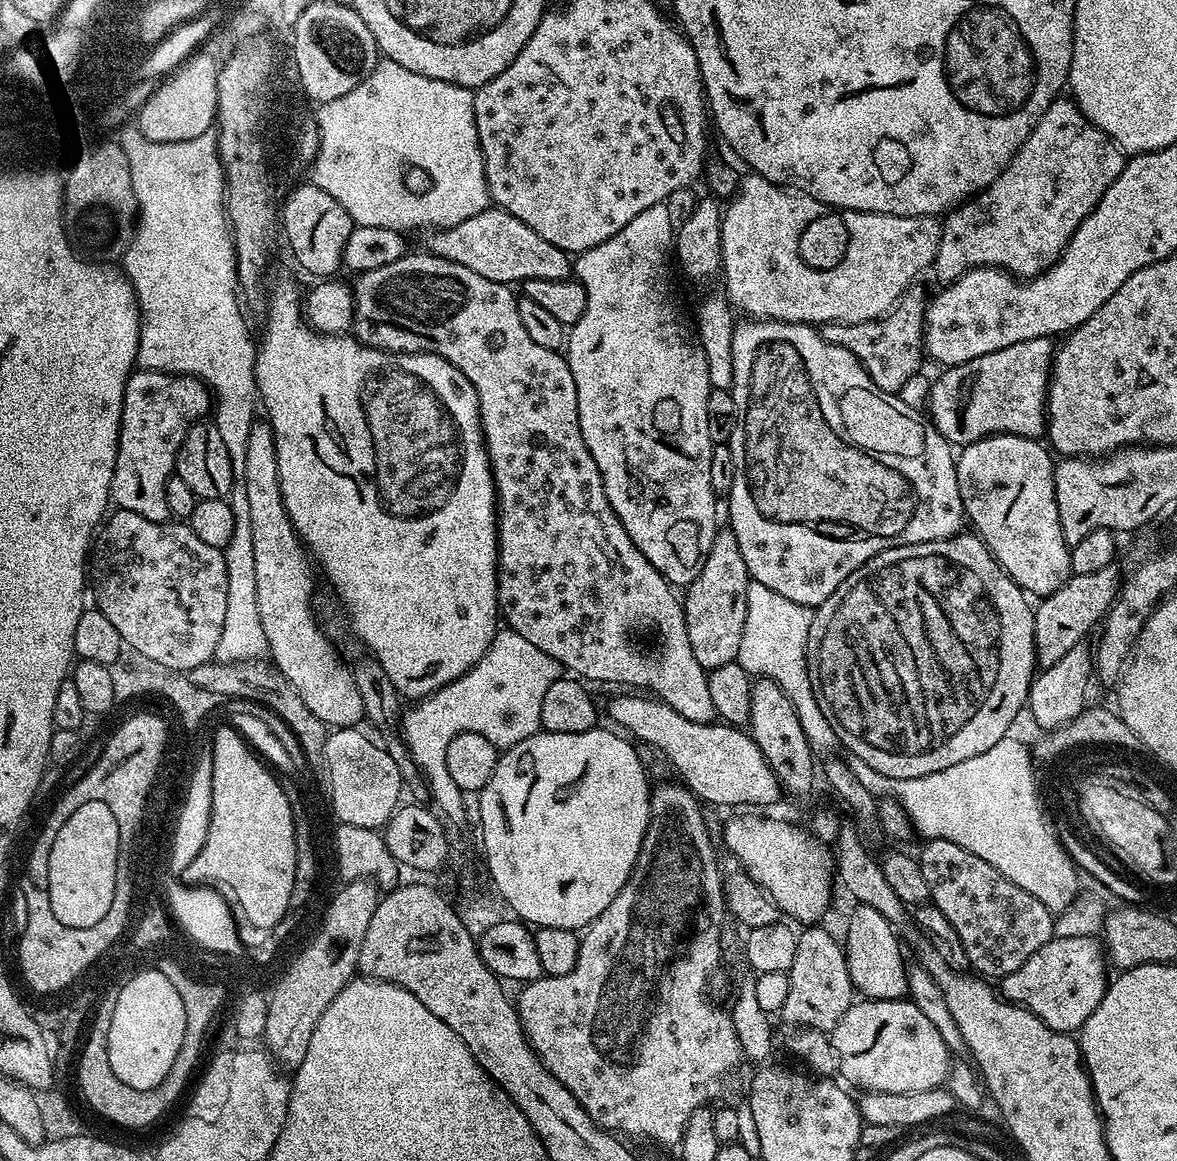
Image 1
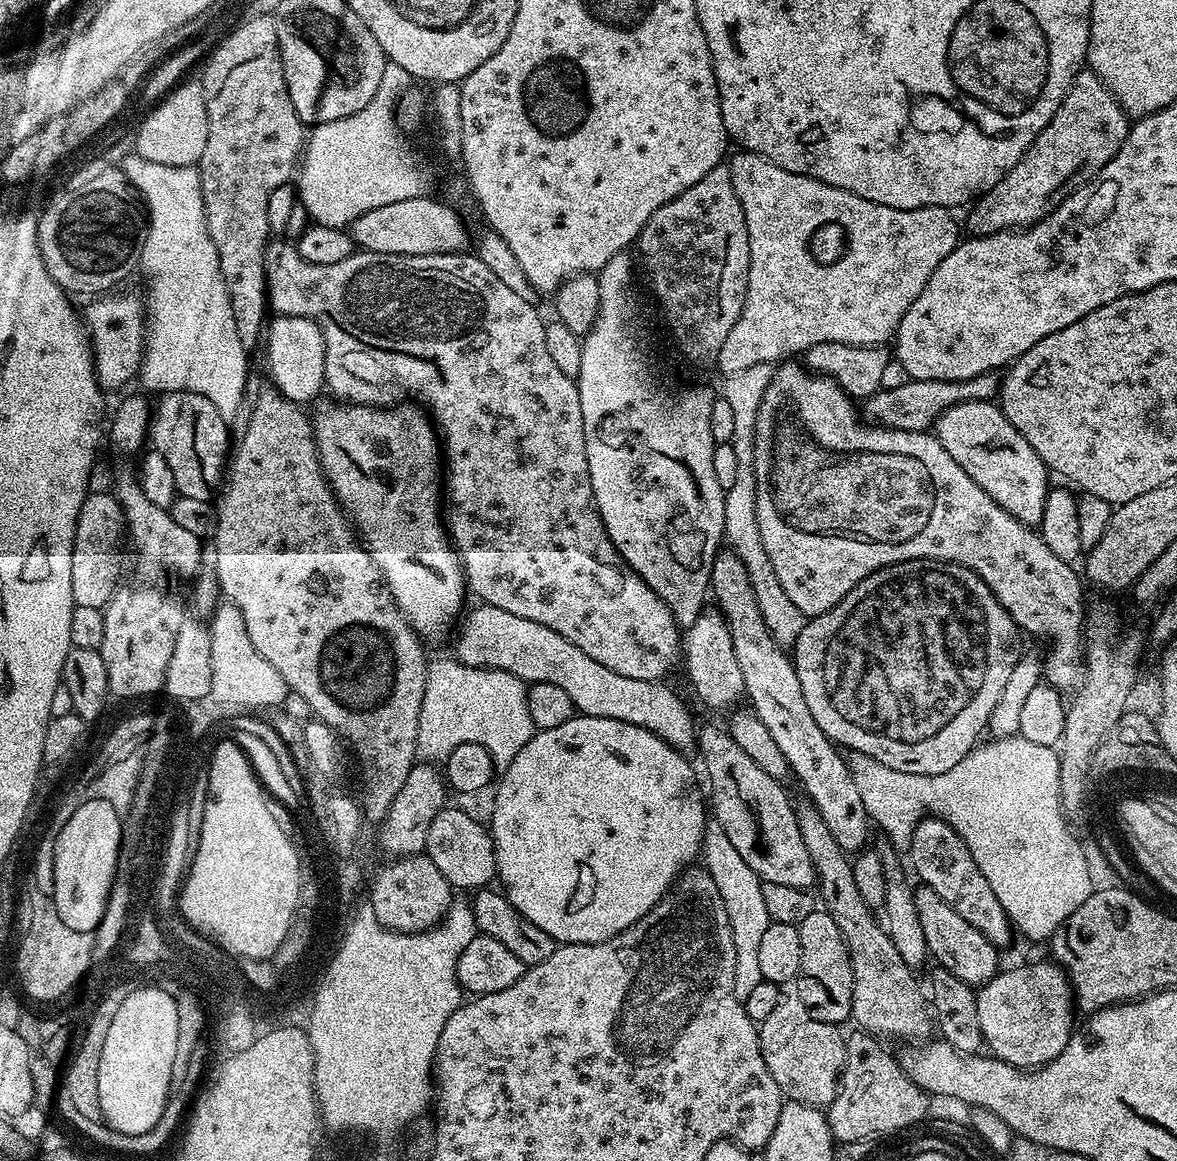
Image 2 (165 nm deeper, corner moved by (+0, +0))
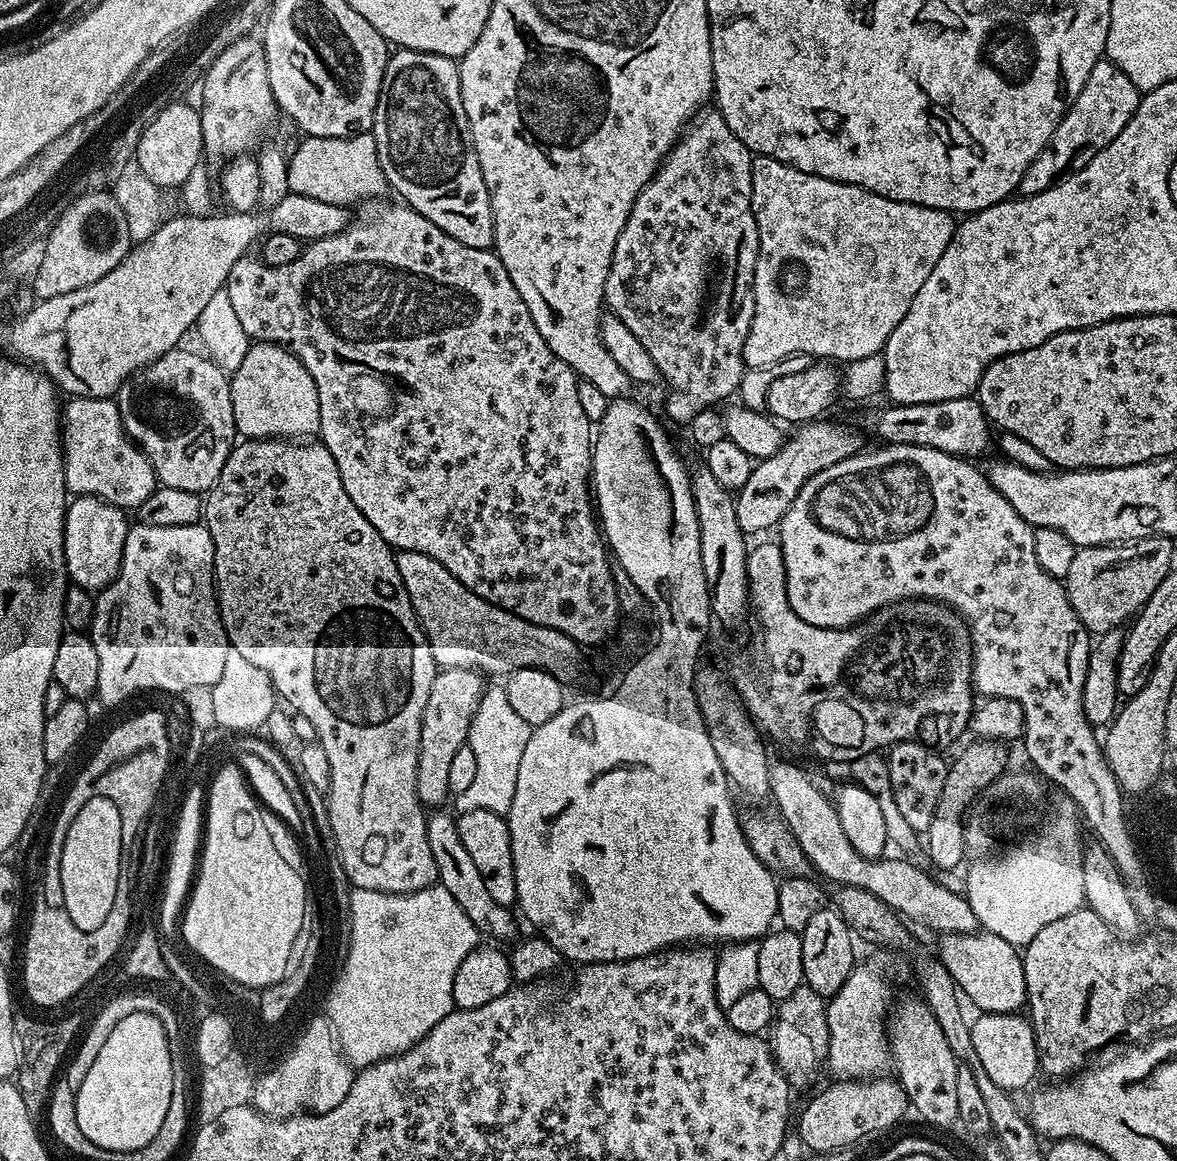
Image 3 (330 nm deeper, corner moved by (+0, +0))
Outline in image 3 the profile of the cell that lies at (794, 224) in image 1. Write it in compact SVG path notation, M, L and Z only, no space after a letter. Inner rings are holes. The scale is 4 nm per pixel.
M753 155L752 157L752 213L758 226L760 249L754 270L754 318L750 322L750 334L746 334L744 343L744 362L749 369L765 368L791 356L810 356L824 362L837 362L836 360L851 362L881 355L890 334L894 334L894 326L898 326L898 322L906 318L906 310L910 310L910 302L914 302L918 290L922 290L926 278L930 278L938 258L942 258L946 246L950 246L950 238L954 231L953 213L882 198L882 194L874 194L862 186L834 182L830 178L806 174L794 166L783 164L769 156ZM787 264L797 264L798 267L804 268L804 286L798 292L787 293L783 289L784 284L780 279L784 276L784 267Z

